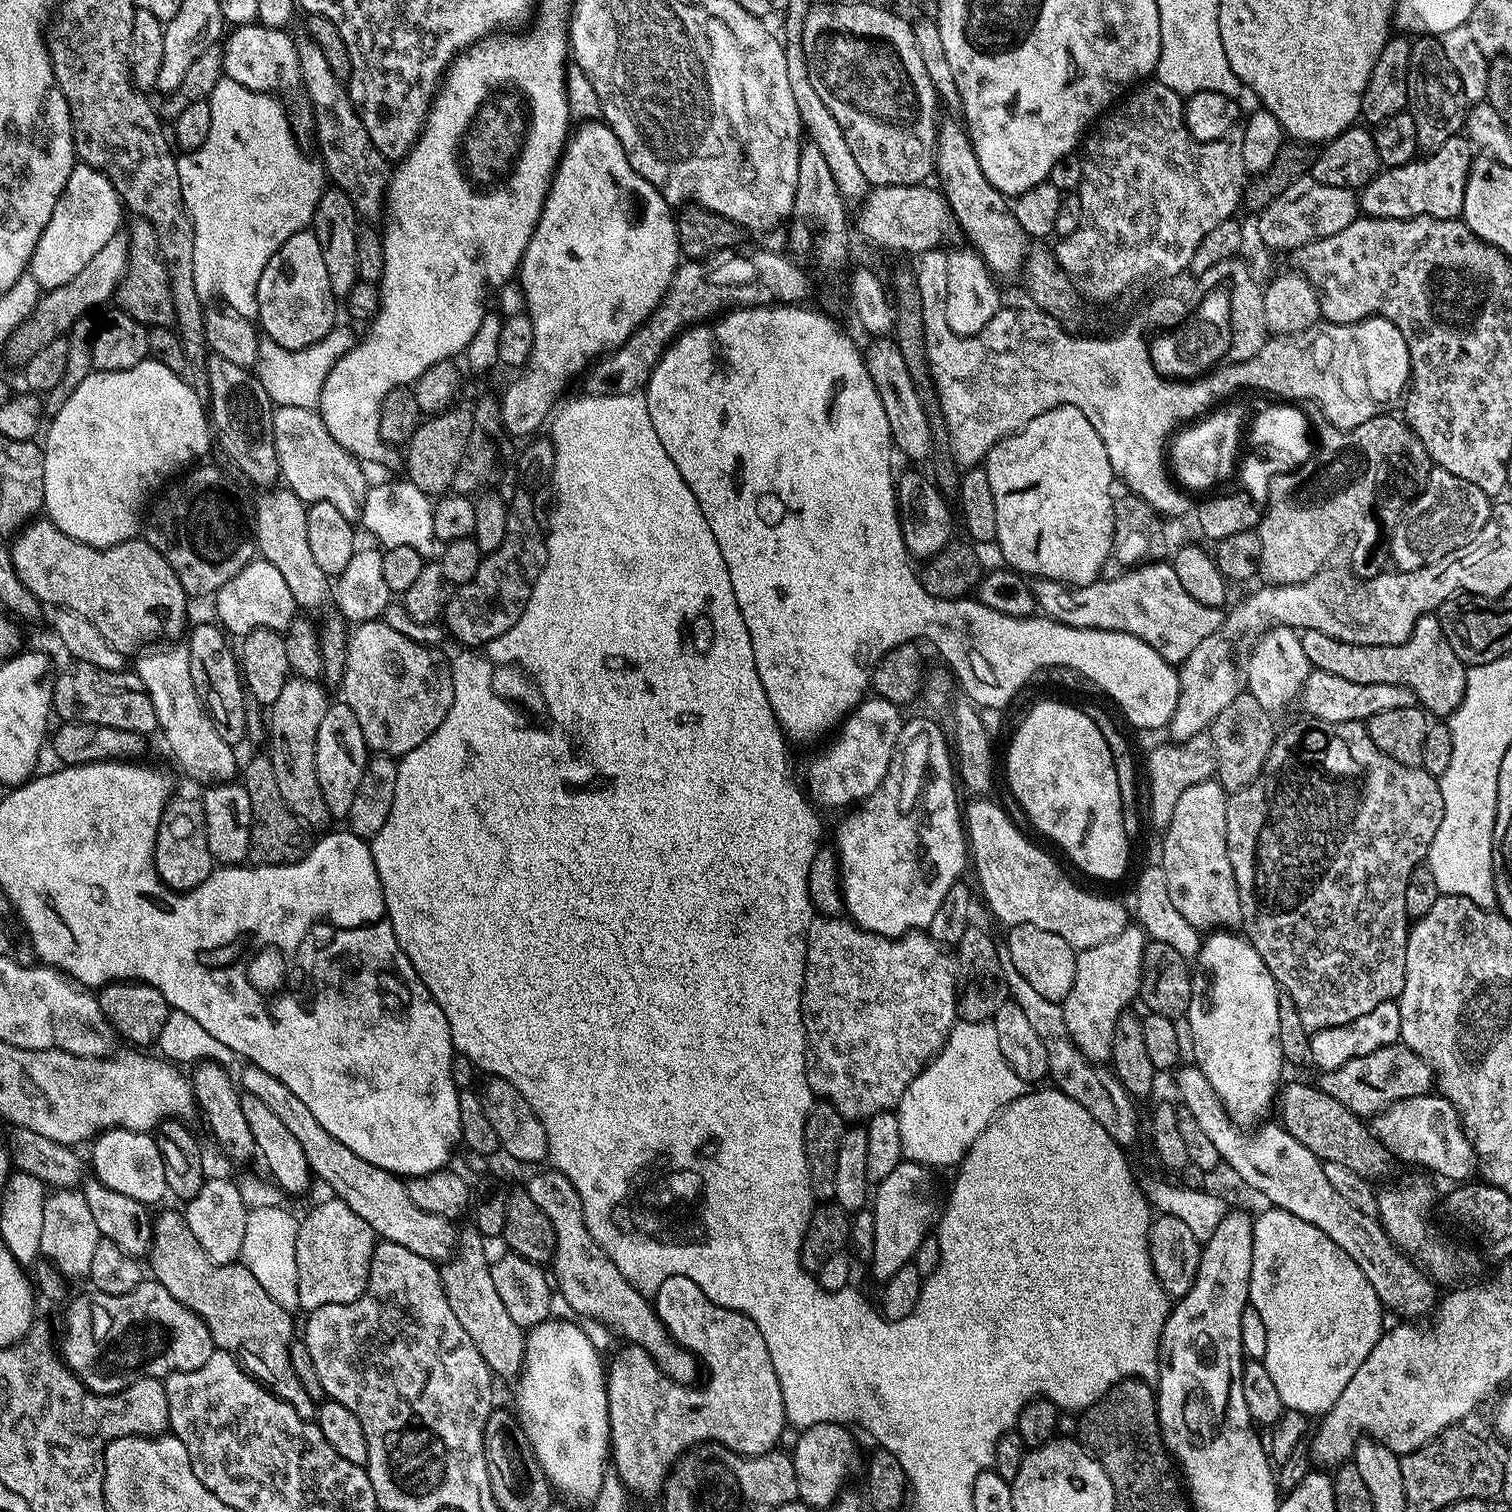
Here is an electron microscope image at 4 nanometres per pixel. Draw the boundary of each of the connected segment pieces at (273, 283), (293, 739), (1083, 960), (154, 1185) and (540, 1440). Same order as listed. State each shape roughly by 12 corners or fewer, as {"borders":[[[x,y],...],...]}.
{"borders":[[[305,230],[258,278],[263,335],[301,351],[337,326],[322,246]],[[293,675],[270,705],[272,765],[286,806],[327,829],[316,743],[330,697]],[[1143,927],[1077,951],[1062,1001],[1087,1061],[1111,1061],[1140,995]],[[109,1128],[94,1176],[140,1206],[169,1195],[155,1135]],[[583,1327],[527,1333],[518,1420],[551,1487],[610,1471],[606,1364]]]}

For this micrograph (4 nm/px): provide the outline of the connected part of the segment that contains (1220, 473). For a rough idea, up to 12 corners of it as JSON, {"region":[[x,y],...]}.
{"region":[[1213,411],[1168,452],[1175,479],[1204,490],[1235,471],[1242,418]]}

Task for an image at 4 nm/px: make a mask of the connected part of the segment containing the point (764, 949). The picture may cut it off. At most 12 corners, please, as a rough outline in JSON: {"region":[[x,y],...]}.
{"region":[[643,391],[370,847],[639,1292],[847,1421],[813,805]]}

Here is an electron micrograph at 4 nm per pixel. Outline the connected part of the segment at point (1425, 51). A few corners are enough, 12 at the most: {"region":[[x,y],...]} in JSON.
{"region":[[1439,39],[1411,41],[1408,107],[1416,146],[1437,152],[1463,129],[1444,85]]}

